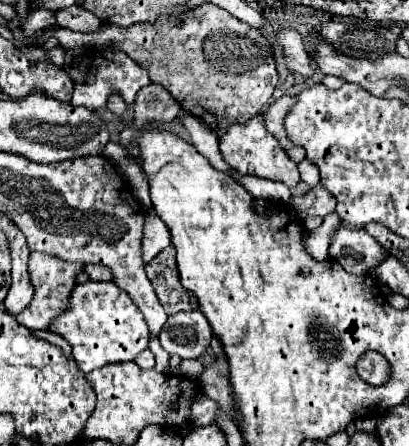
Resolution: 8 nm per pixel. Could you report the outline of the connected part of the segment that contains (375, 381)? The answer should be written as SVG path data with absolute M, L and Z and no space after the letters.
M372 351L358 359L356 371L366 383L376 387L380 387L382 383L386 383L386 379L390 379L390 363L386 361L384 355L378 355Z

